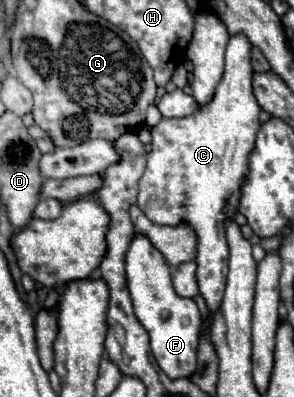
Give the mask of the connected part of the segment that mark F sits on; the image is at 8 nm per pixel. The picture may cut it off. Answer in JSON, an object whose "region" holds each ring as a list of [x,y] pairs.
{"region":[[[140,232],[134,234],[126,254],[126,276],[128,276],[128,290],[134,304],[134,314],[150,336],[152,356],[156,358],[158,366],[168,378],[192,376],[192,372],[196,370],[196,348],[202,328],[198,306],[194,300],[182,298],[174,292],[170,268],[164,256]]]}

